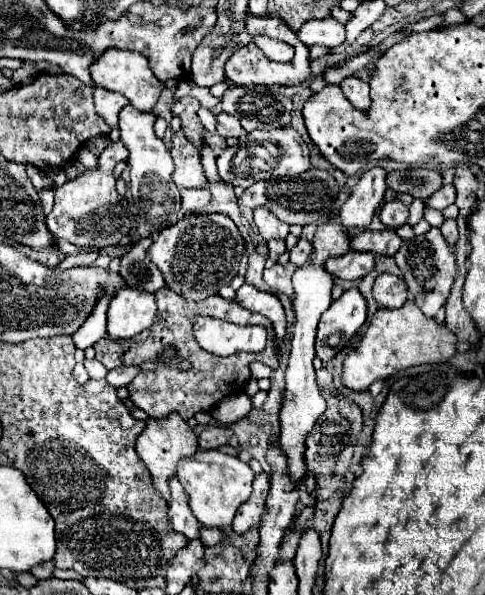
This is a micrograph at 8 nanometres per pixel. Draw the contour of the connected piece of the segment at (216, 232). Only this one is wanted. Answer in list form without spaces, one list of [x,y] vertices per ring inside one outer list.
[[[190,214],[178,224],[162,230],[150,246],[150,260],[162,272],[166,286],[186,300],[204,300],[218,294],[238,274],[244,238],[236,224],[224,214]]]

